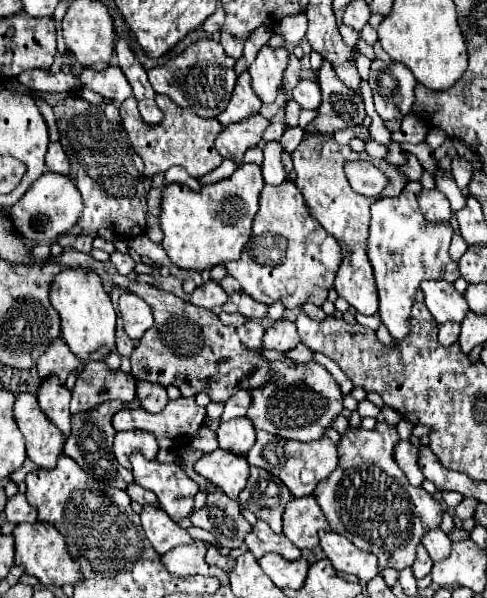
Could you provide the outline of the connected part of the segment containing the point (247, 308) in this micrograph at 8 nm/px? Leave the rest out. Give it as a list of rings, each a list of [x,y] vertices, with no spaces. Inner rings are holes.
[[[242,294],[242,300],[240,300],[240,308],[238,308],[238,312],[244,314],[248,320],[250,320],[250,318],[260,320],[260,318],[264,318],[264,316],[268,314],[268,306],[262,304],[262,302],[258,302],[258,300],[254,300],[254,298],[248,296],[248,294]]]

